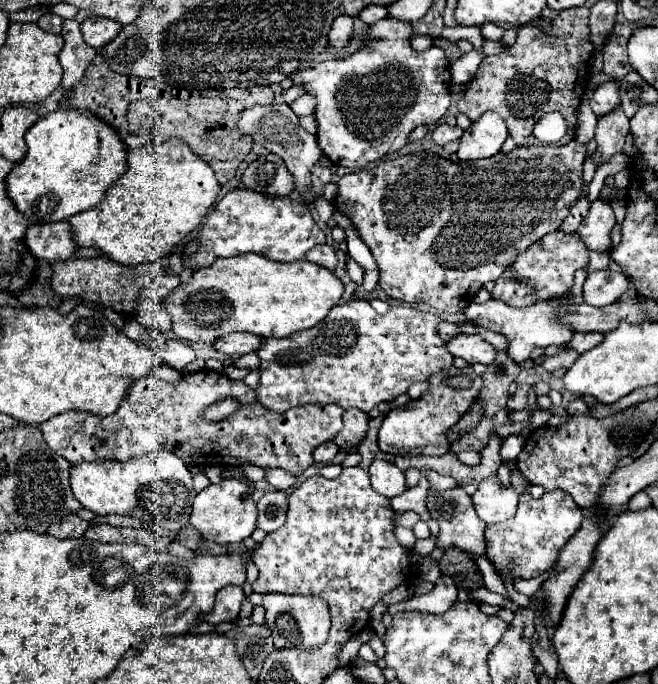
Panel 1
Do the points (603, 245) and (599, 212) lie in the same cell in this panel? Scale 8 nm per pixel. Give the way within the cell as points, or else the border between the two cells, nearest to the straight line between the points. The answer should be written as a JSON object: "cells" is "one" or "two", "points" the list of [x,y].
{"cells":"one","points":[[594,228]]}

